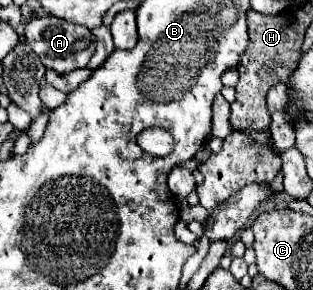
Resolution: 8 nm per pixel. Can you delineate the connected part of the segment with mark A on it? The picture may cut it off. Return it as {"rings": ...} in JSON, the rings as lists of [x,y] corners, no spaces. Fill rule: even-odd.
{"rings":[[[50,16],[32,18],[26,24],[24,36],[26,36],[26,44],[42,58],[44,66],[58,70],[58,74],[66,74],[66,72],[72,72],[76,68],[86,68],[86,64],[90,62],[90,58],[96,50],[96,38],[86,26],[62,22],[60,18],[50,18]]]}

